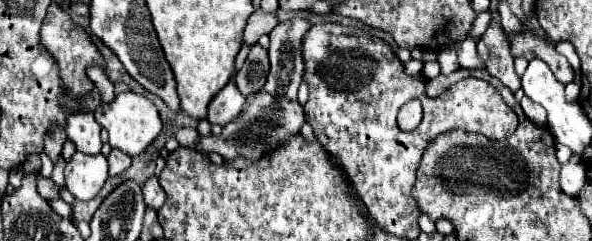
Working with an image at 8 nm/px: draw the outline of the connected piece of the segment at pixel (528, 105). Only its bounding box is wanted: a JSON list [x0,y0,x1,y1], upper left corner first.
[519,97,547,127]

